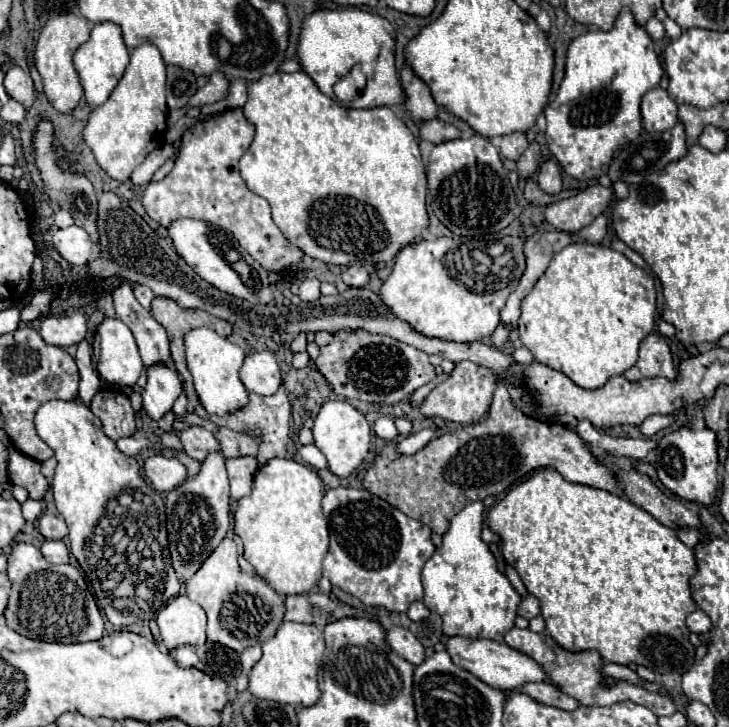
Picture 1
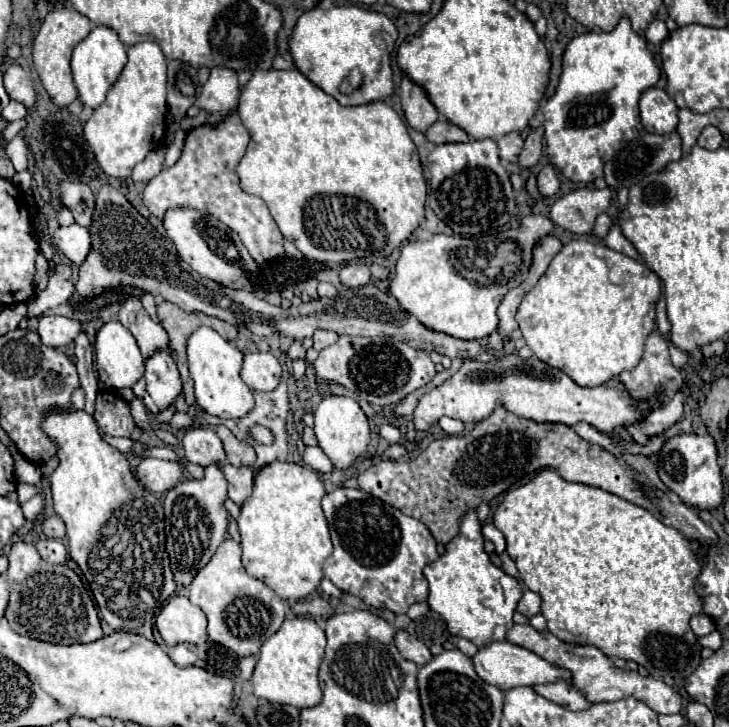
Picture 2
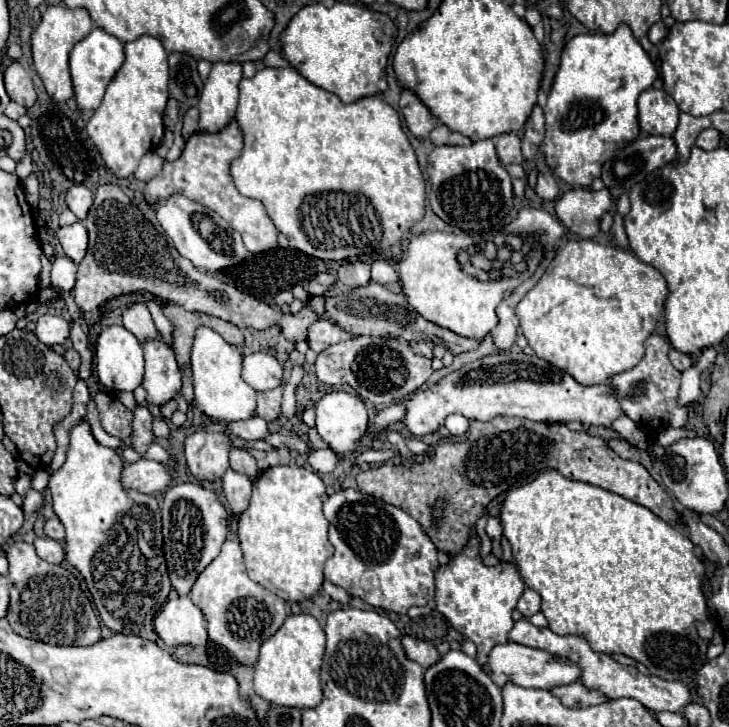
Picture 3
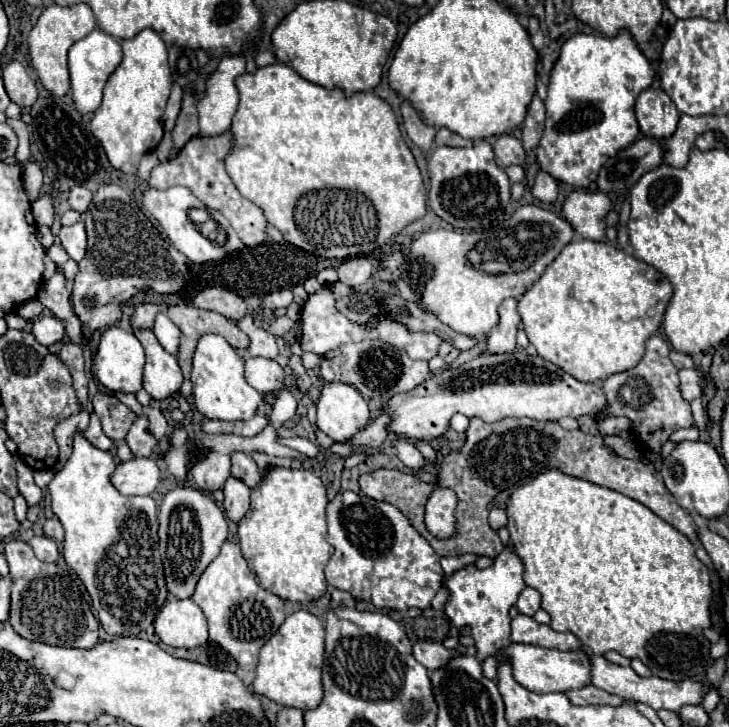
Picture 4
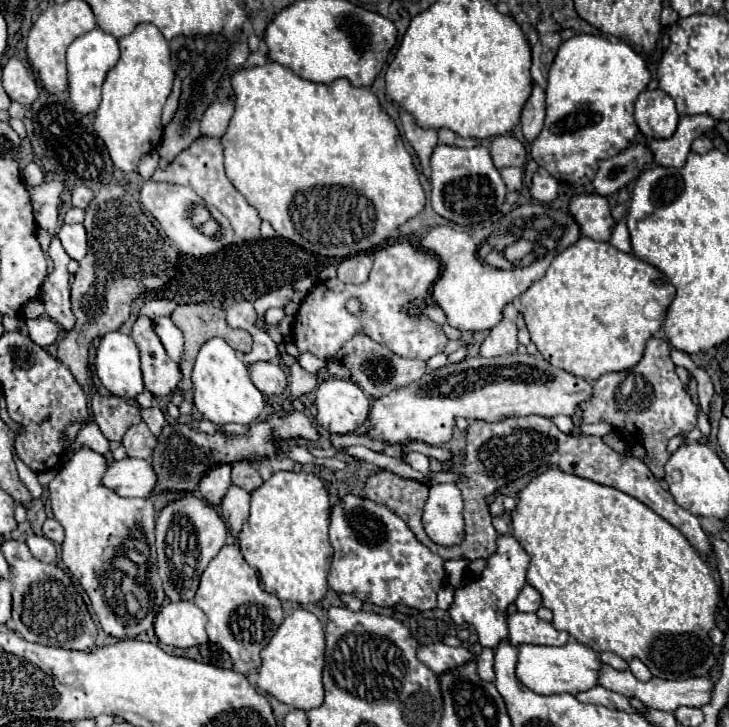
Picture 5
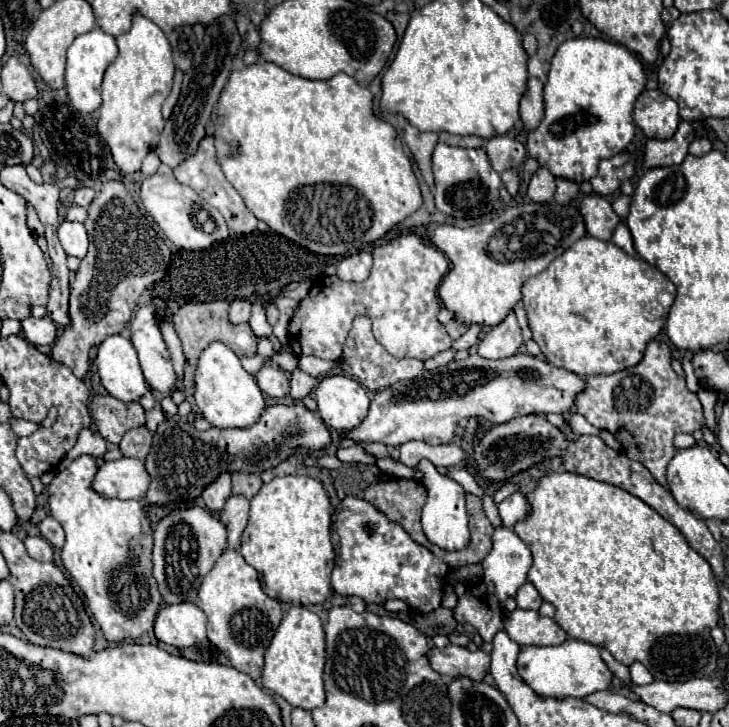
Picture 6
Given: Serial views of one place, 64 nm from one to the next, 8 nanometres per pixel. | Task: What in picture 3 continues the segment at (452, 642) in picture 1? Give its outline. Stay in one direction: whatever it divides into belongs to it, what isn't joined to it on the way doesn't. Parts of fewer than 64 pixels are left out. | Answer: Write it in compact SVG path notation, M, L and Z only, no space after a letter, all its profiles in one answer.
M506 642L506 644L496 644L492 648L492 652L488 654L486 664L482 664L482 670L490 676L490 680L496 686L506 686L508 682L522 686L522 688L540 688L540 690L550 690L554 686L560 684L570 684L576 682L580 678L580 668L576 668L576 664L572 664L570 660L564 658L556 658L544 650L536 650L536 648L528 648L522 644L514 644L514 642Z

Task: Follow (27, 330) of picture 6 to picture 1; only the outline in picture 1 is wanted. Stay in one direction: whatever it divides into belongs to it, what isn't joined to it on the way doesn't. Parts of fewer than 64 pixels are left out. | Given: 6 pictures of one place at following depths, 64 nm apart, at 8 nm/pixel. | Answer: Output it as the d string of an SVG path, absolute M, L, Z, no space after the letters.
M74 312L70 316L48 316L42 318L42 338L54 346L72 346L86 336L86 316Z

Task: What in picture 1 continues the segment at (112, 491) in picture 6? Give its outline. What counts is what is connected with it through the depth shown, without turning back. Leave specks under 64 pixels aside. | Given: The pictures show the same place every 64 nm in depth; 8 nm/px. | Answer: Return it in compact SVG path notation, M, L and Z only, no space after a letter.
M156 454L144 462L144 476L158 492L170 492L188 478L188 468L178 458Z

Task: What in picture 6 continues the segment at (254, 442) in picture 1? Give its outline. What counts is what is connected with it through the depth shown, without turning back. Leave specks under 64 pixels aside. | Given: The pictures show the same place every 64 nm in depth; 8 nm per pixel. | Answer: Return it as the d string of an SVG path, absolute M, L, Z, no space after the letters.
M234 472L232 474L232 494L244 494L252 498L262 486L262 480L258 474L244 474L244 472Z

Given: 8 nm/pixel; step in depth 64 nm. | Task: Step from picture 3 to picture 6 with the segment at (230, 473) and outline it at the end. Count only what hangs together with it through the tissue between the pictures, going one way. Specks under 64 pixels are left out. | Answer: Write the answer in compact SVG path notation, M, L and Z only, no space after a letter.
M232 494L220 512L220 522L228 530L228 548L232 550L240 548L240 536L248 522L248 510L250 510L250 500L242 494Z

